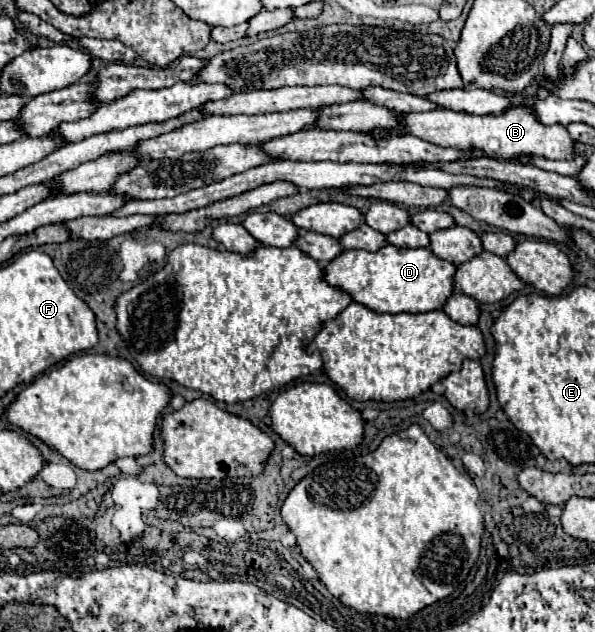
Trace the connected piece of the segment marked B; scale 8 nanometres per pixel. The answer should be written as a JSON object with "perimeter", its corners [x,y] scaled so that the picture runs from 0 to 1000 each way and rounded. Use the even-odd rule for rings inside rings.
{"perimeter":[[[867,166],[840,182],[790,182],[766,179],[753,172],[726,172],[716,179],[686,179],[669,188],[666,204],[625,204],[618,214],[632,220],[659,214],[696,214],[726,229],[760,233],[773,239],[810,239],[820,248],[864,255],[874,248],[914,248],[914,252],[961,252],[968,248],[968,233],[948,198],[911,198],[901,182],[884,166]]]}

